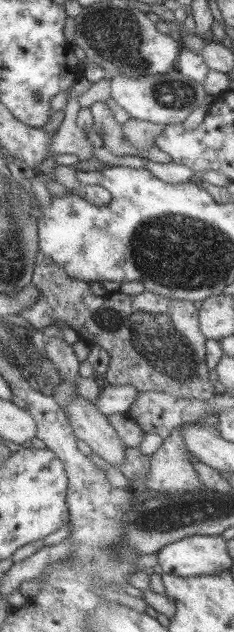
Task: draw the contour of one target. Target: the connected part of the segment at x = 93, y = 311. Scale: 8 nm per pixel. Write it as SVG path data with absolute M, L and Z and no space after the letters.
M39 249L33 262L34 271L30 285L36 289L37 298L32 305L18 313L31 324L32 330L46 327L53 321L64 321L80 339L107 351L111 359L103 376L109 385L130 385L137 391L159 391L178 398L204 401L210 401L218 395L208 380L209 369L205 364L206 339L200 331L197 310L192 301L172 300L145 290L137 295L125 295L119 292L97 296L88 291L89 285L84 281L68 277L62 267L58 267Z

